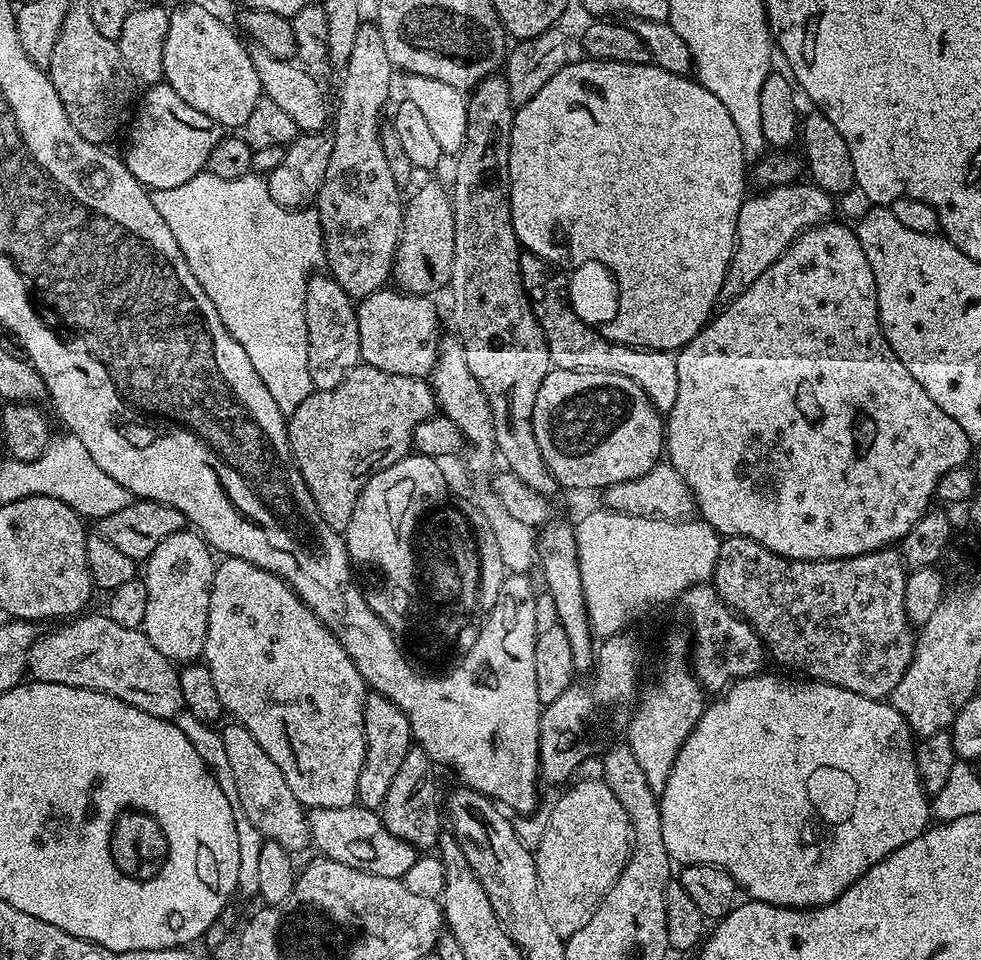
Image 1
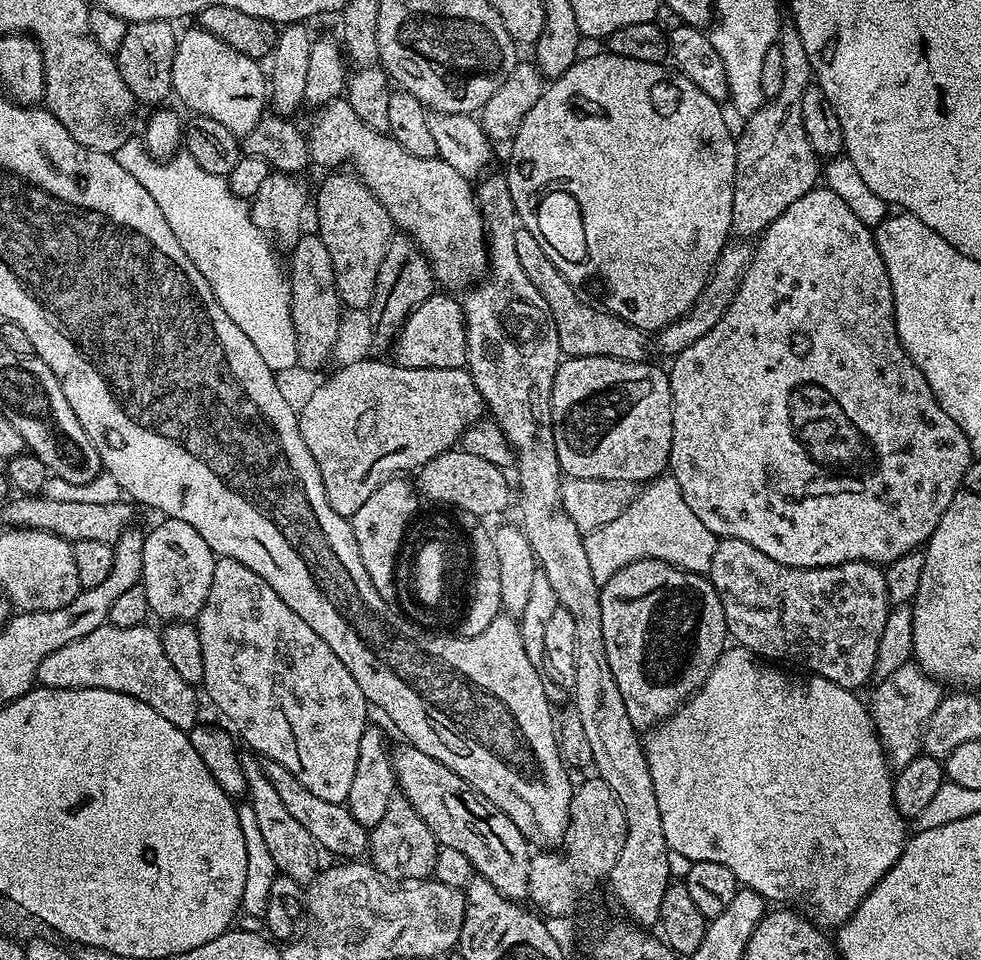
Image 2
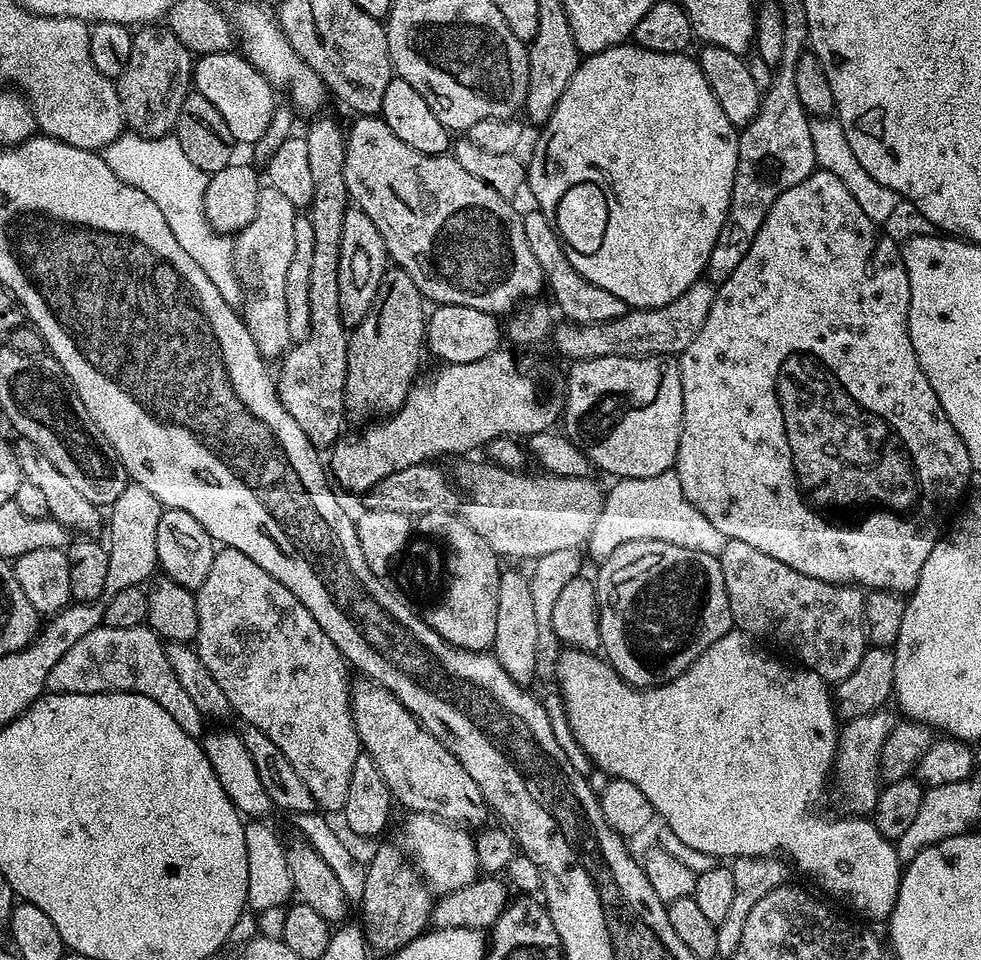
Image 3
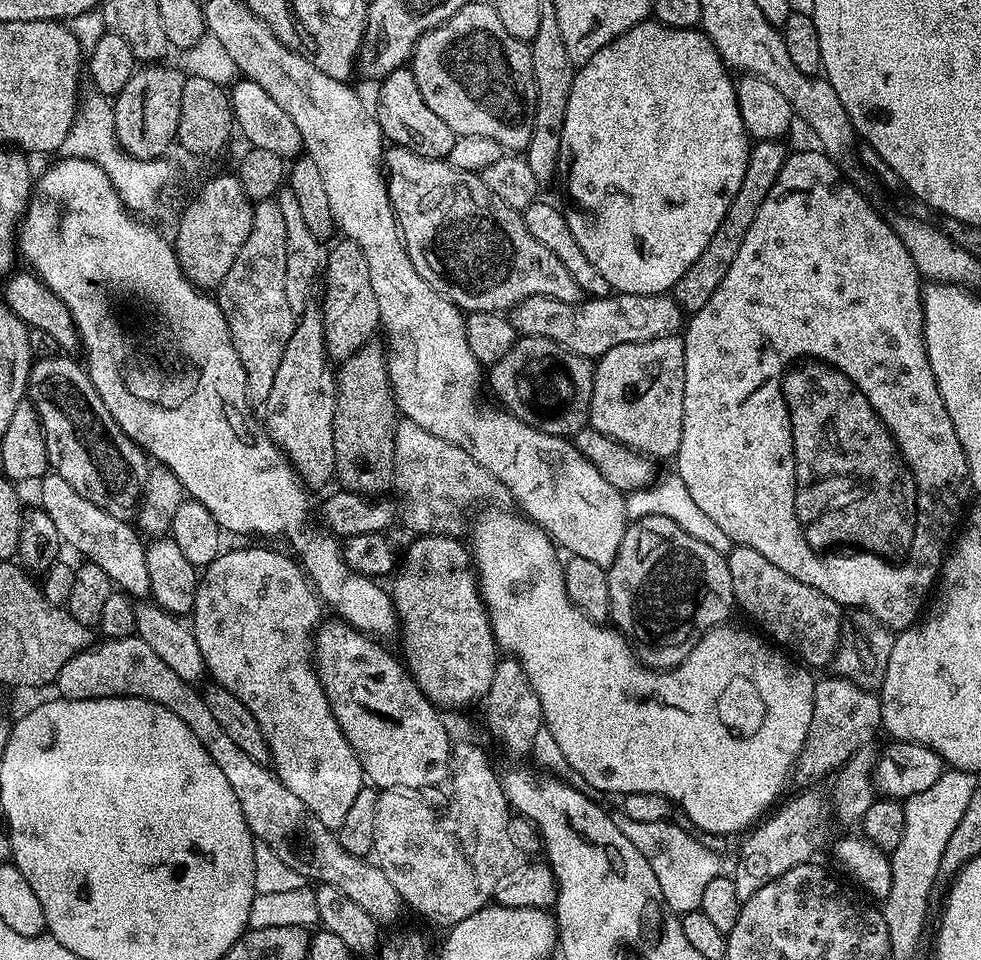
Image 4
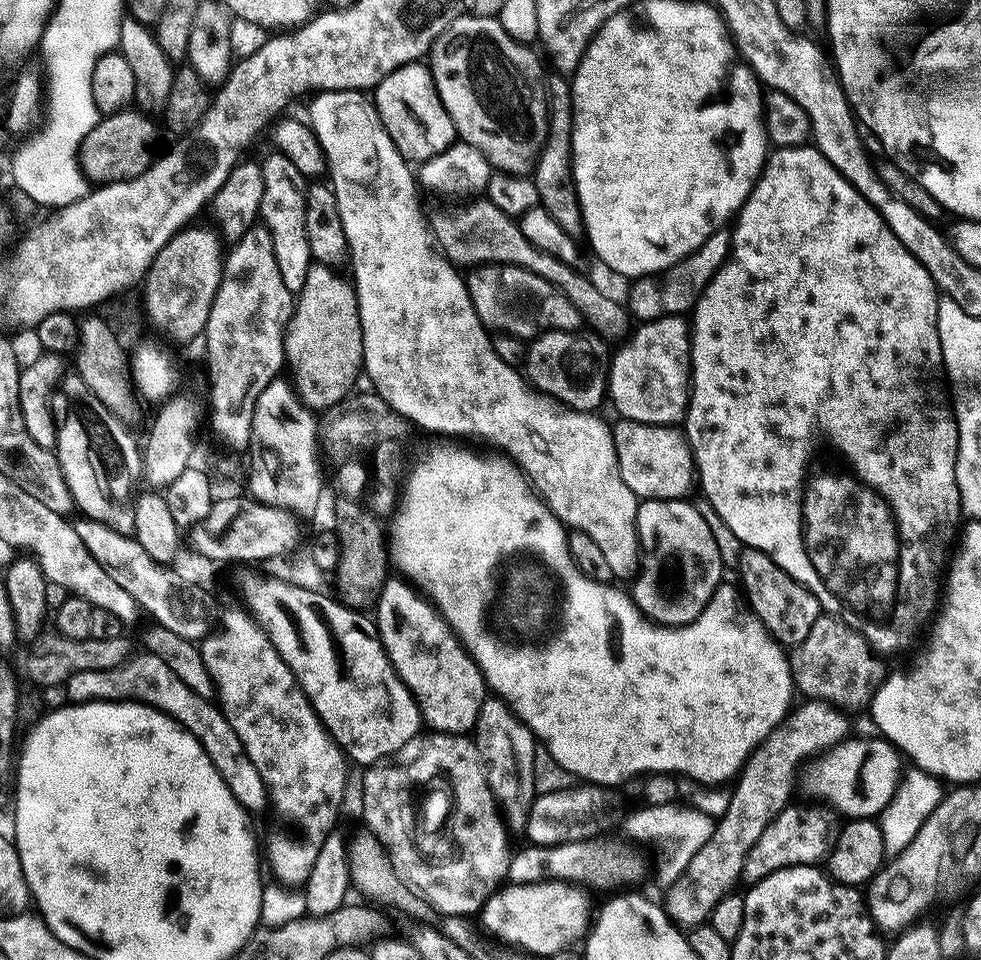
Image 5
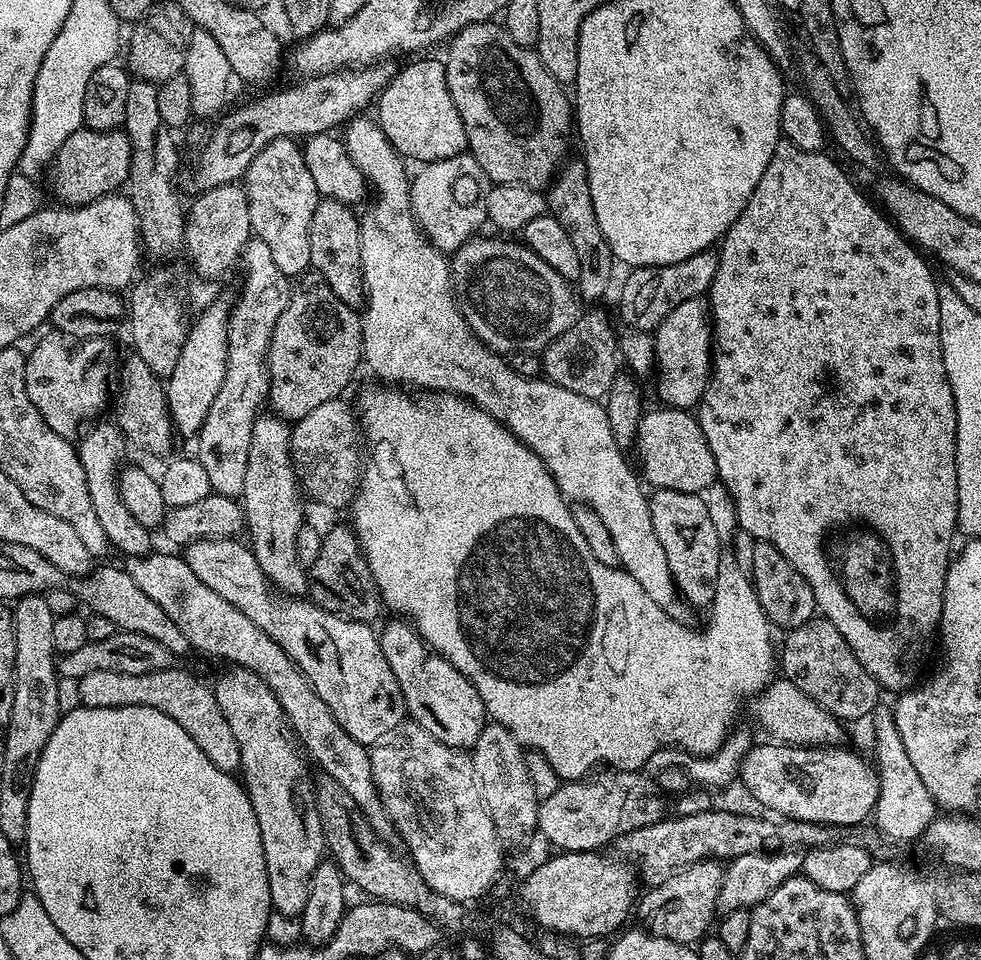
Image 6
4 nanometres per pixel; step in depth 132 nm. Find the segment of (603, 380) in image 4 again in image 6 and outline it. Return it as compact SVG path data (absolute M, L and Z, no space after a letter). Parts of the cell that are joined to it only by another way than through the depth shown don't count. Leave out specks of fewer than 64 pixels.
M695 296L670 314L654 329L656 366L654 381L659 403L670 408L692 410L699 405L712 374L712 313L707 299Z

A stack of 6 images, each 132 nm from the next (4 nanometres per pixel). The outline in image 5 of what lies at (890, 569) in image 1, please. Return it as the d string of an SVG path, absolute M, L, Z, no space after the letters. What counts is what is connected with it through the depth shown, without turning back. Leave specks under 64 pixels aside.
M745 547L740 554L738 565L740 571L739 587L742 595L748 601L752 613L760 619L781 646L795 646L801 644L814 622L822 615L818 598L806 586L802 586L782 566L778 566L764 552L757 548Z

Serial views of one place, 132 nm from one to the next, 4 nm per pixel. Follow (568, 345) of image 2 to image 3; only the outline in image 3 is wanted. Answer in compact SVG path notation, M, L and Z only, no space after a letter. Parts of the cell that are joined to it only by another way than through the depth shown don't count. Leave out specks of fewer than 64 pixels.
M539 210L531 211L523 213L526 242L530 242L530 252L534 254L534 258L538 258L538 266L542 266L544 283L547 291L552 291L552 296L556 299L555 307L558 312L560 307L560 312L564 315L561 317L573 324L608 324L622 318L626 311L622 298L614 298L610 290L602 290L602 286L594 286L586 278L582 278L582 274L578 274L574 266L570 266L569 249L560 239L550 217Z

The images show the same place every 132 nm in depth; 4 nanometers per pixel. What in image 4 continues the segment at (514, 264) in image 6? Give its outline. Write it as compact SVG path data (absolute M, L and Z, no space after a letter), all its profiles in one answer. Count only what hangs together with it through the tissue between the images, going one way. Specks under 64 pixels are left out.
M620 294L617 300L592 298L581 304L558 302L549 296L527 296L511 309L510 319L521 337L541 336L558 342L574 354L599 358L609 348L638 340L652 340L656 336L670 336L682 328L682 309L675 301L661 295L630 296Z

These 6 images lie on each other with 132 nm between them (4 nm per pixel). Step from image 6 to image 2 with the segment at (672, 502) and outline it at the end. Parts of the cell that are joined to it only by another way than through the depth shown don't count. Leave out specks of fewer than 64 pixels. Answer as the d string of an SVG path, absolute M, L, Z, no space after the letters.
M636 560L630 566L626 566L622 570L618 570L614 574L614 578L610 578L602 585L600 590L600 605L602 606L602 630L604 631L604 633L606 633L606 658L610 661L610 674L614 674L614 682L618 682L618 690L622 694L622 702L626 702L626 710L630 714L632 724L636 727L637 730L643 729L643 724L652 726L655 725L657 722L663 722L667 720L673 712L677 712L677 710L680 708L680 705L683 704L685 700L689 699L693 692L699 690L699 688L704 685L704 680L708 676L708 670L710 668L713 668L718 662L718 658L724 652L725 647L730 640L728 627L726 626L726 614L722 614L722 606L717 602L716 591L714 590L714 586L712 585L711 580L708 579L707 575L698 572L687 572L686 570L682 570L678 566L667 564L666 562L662 562L661 560Z

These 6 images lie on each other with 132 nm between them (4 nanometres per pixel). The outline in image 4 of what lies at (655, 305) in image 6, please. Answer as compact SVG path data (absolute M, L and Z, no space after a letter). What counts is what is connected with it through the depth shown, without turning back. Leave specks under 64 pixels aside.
M762 140L751 145L742 186L730 202L726 218L722 218L718 230L714 230L714 238L706 242L706 250L702 250L702 254L694 258L686 274L682 274L682 278L678 278L676 285L670 289L671 299L685 313L691 314L702 310L702 306L706 306L706 302L710 300L710 294L714 294L714 290L718 290L718 286L722 284L722 278L726 278L726 270L730 270L730 266L734 263L734 257L742 247L742 238L746 238L746 230L750 230L750 222L754 222L758 206L764 201L770 186L774 184L776 176L782 170L786 155L784 146L779 140Z

